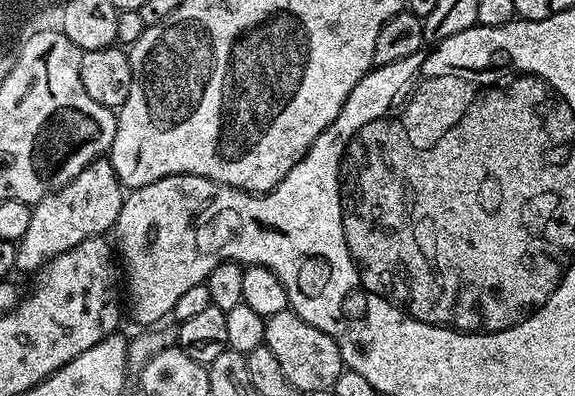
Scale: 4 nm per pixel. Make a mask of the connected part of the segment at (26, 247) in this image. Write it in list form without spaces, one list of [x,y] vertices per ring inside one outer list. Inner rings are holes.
[[[103,157],[91,162],[78,176],[74,176],[74,180],[70,180],[70,184],[66,184],[66,188],[32,206],[26,236],[16,243],[16,270],[39,272],[51,258],[70,252],[70,248],[84,240],[107,235],[115,227],[125,197],[125,187],[121,186],[111,161]]]

